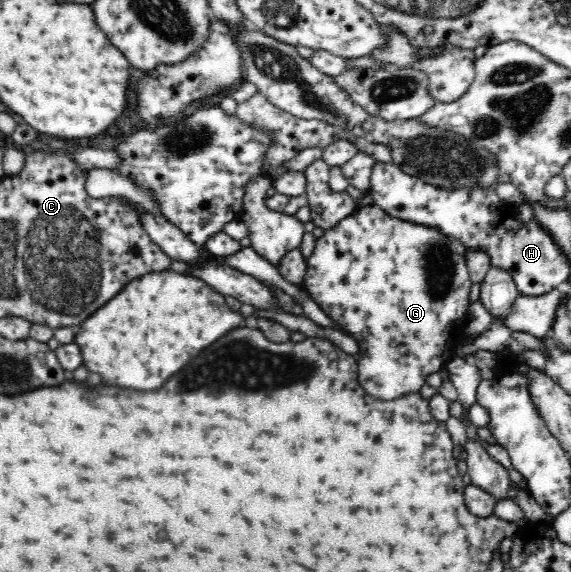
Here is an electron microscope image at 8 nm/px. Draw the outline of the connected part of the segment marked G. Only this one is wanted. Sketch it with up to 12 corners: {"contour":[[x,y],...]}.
{"contour":[[359,207],[302,288],[359,384],[419,392],[467,339],[468,249]]}

